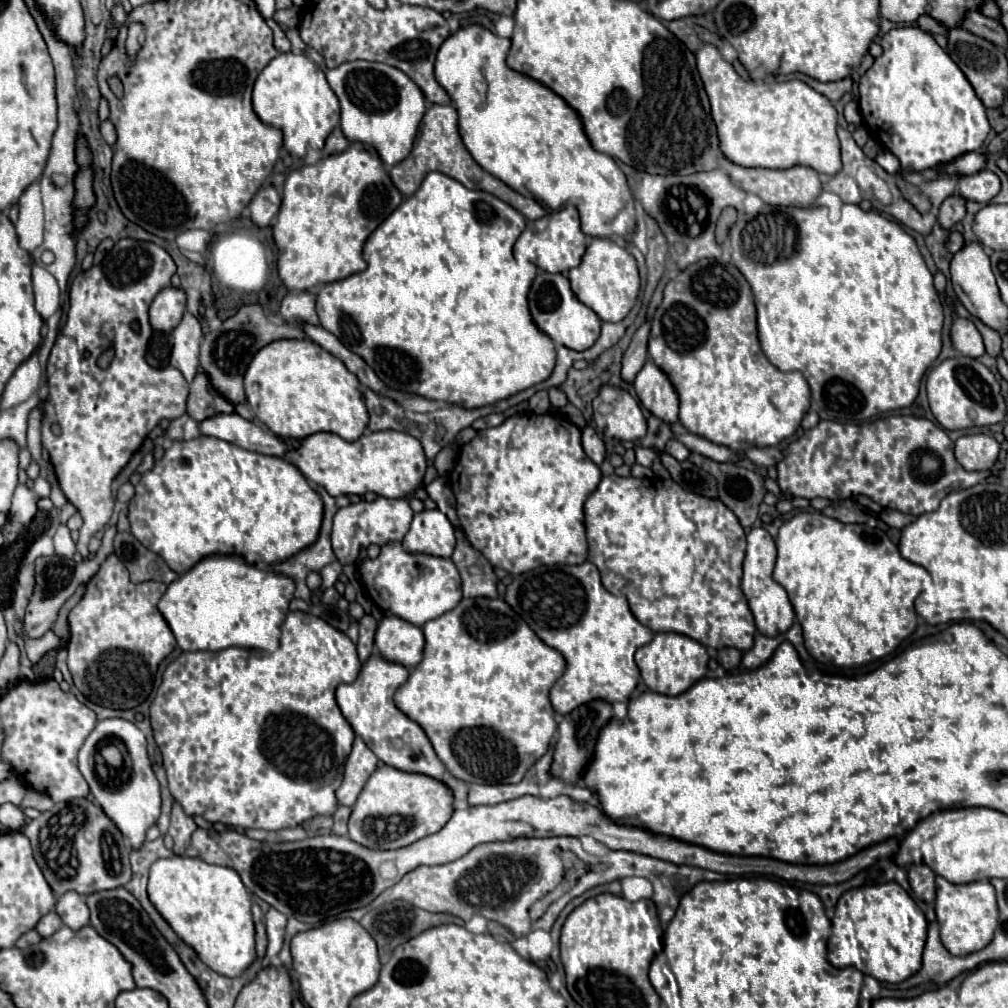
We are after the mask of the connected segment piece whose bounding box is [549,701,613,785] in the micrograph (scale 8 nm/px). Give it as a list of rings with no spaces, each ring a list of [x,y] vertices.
[[[605,701],[585,703],[585,705],[577,707],[575,711],[571,711],[569,715],[565,715],[565,719],[559,723],[559,739],[557,739],[557,745],[555,745],[549,775],[561,779],[567,785],[579,785],[585,777],[585,769],[593,761],[599,731],[605,727],[605,721],[611,721],[611,717],[613,717],[611,705],[605,703]]]

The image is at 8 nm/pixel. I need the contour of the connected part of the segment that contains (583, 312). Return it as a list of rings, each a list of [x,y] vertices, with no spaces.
[[[545,271],[537,273],[537,277],[531,285],[531,291],[529,291],[529,307],[531,307],[531,315],[533,315],[533,321],[537,323],[537,327],[543,333],[547,333],[553,341],[557,341],[569,349],[575,349],[575,351],[589,349],[601,333],[601,319],[597,317],[597,313],[593,309],[583,305],[575,297],[575,293],[571,291],[569,279],[561,273],[559,275],[545,273]]]

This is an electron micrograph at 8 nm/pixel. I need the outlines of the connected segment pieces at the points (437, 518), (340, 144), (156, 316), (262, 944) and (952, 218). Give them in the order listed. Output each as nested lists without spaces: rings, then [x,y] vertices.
[[[423,509],[415,513],[409,533],[401,541],[407,553],[425,553],[435,557],[451,557],[455,533],[451,521],[439,509]]]
[[[335,127],[333,133],[327,137],[323,151],[325,151],[325,155],[333,155],[333,153],[341,153],[347,145],[349,145],[347,137],[343,135],[343,131],[339,127]]]
[[[167,287],[159,291],[149,309],[149,323],[153,331],[171,333],[185,313],[185,293],[181,289]]]
[[[259,923],[259,925],[257,925],[255,947],[257,947],[257,957],[259,957],[259,959],[263,959],[263,957],[265,957],[265,949],[267,949],[267,935],[265,935],[265,925],[263,925],[263,923]]]
[[[951,195],[941,203],[939,209],[939,223],[943,229],[949,229],[957,221],[965,217],[965,199],[961,195]]]

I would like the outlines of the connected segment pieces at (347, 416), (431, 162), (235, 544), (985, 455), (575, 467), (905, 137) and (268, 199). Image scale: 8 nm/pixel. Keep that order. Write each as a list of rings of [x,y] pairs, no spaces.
[[[279,339],[259,349],[249,363],[243,385],[257,421],[283,439],[303,439],[317,431],[329,431],[345,441],[357,441],[369,421],[357,377],[341,359],[309,339]]]
[[[431,105],[419,125],[419,135],[417,141],[413,145],[413,151],[407,155],[407,159],[403,159],[401,163],[393,165],[389,175],[393,179],[393,183],[397,185],[397,189],[401,191],[403,197],[411,197],[421,181],[425,179],[427,173],[431,171],[439,171],[443,175],[449,175],[453,179],[457,179],[459,183],[463,183],[467,189],[481,189],[487,191],[495,197],[499,197],[501,201],[513,205],[519,213],[523,213],[527,219],[539,219],[547,215],[547,209],[535,201],[533,197],[523,197],[517,191],[513,191],[511,187],[507,187],[503,181],[499,181],[497,177],[493,177],[491,173],[487,173],[485,169],[481,169],[475,159],[469,155],[469,151],[465,149],[461,137],[459,137],[459,129],[457,129],[457,111],[453,105]]]
[[[197,437],[191,441],[175,441],[167,451],[165,457],[161,461],[155,461],[155,467],[149,473],[143,473],[141,481],[135,487],[135,497],[129,501],[129,523],[131,523],[131,533],[153,553],[161,555],[163,561],[175,571],[175,573],[187,573],[193,565],[197,565],[197,561],[201,561],[201,557],[211,557],[211,555],[229,555],[229,553],[237,553],[239,557],[245,557],[245,561],[249,561],[249,565],[275,565],[281,561],[287,561],[289,557],[293,557],[295,553],[303,551],[305,547],[313,545],[317,541],[317,529],[321,529],[321,497],[319,493],[315,493],[307,479],[301,475],[301,471],[289,463],[287,459],[281,457],[271,457],[271,455],[261,455],[261,453],[253,453],[247,449],[241,449],[233,443],[215,439],[215,437]]]
[[[963,435],[955,441],[955,459],[967,471],[989,471],[999,455],[999,443],[989,435]]]
[[[545,413],[545,415],[517,415],[517,417],[505,419],[499,427],[491,427],[491,429],[479,431],[477,437],[471,443],[461,447],[459,465],[455,467],[455,473],[451,475],[451,489],[453,489],[455,499],[457,499],[457,517],[459,517],[459,523],[461,523],[463,531],[465,531],[467,539],[471,541],[471,545],[477,551],[481,551],[485,555],[485,559],[493,567],[503,567],[511,575],[519,575],[519,573],[525,573],[529,569],[535,569],[535,563],[539,563],[539,565],[557,565],[557,563],[579,565],[579,563],[583,563],[587,559],[583,505],[585,505],[587,497],[597,489],[601,478],[600,468],[585,455],[585,451],[581,447],[581,429],[577,425],[573,425],[569,419],[559,417],[559,415],[551,415],[551,413]]]
[[[895,27],[881,39],[883,53],[875,59],[873,67],[861,77],[859,83],[859,107],[869,135],[885,145],[901,165],[911,165],[913,171],[933,169],[955,159],[961,153],[977,151],[987,133],[989,121],[985,107],[957,63],[937,45],[937,41],[919,27]]]
[[[267,183],[265,187],[257,191],[253,201],[249,203],[251,221],[259,227],[267,227],[271,219],[277,215],[279,207],[281,207],[281,195],[277,193],[277,189],[271,183]]]

